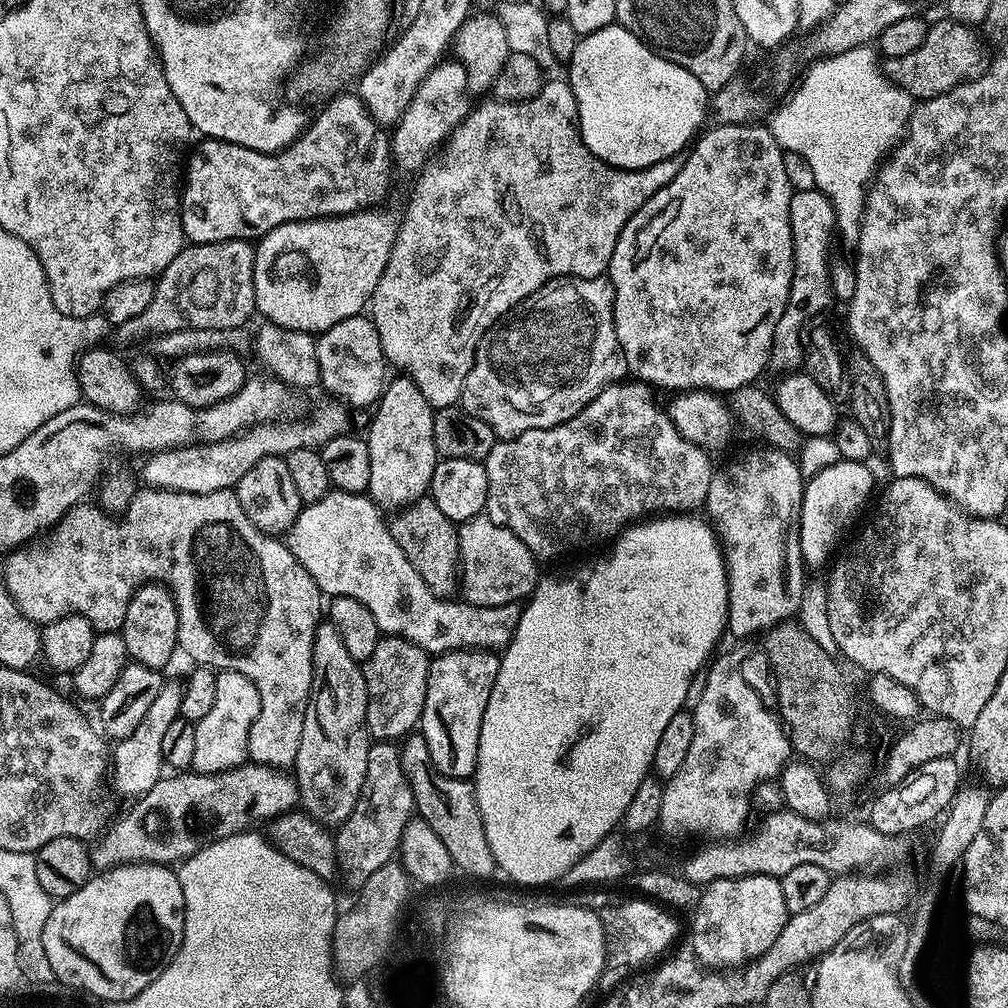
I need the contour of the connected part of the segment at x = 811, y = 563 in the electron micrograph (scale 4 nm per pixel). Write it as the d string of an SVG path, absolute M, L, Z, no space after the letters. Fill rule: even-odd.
M840 459L836 464L826 466L820 473L806 480L799 526L801 558L809 569L820 568L833 559L834 553L841 547L840 539L853 531L852 523L859 518L860 511L868 504L868 499L869 504L873 499L872 472L868 466L858 460Z

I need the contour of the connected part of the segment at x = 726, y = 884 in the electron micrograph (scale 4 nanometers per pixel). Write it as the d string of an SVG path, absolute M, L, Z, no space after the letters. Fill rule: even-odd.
M774 876L716 880L703 889L695 912L692 948L695 959L705 966L739 966L770 950L790 915L780 881Z

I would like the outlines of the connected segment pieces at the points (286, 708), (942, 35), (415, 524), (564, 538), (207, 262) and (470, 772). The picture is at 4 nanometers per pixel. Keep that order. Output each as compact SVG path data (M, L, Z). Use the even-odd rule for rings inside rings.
M223 488L217 492L211 492L210 494L190 494L189 492L162 492L159 490L140 490L137 491L136 496L130 502L130 506L124 515L120 519L114 519L105 516L100 511L99 507L92 506L92 508L84 508L88 506L77 506L60 521L58 525L58 531L56 537L52 540L52 545L49 548L36 548L33 552L26 552L24 554L16 554L9 558L4 564L4 576L2 576L2 583L8 587L8 593L14 598L14 602L18 606L18 610L22 610L22 614L26 614L26 618L30 618L37 626L43 626L54 622L58 618L66 618L67 616L81 616L86 618L96 629L97 633L101 632L120 632L124 626L124 619L126 618L126 610L128 609L128 603L130 598L134 595L140 587L144 584L150 584L153 582L161 582L167 584L168 588L172 591L172 595L176 598L176 609L178 610L178 648L181 653L185 652L193 661L191 662L196 666L215 666L217 669L226 672L237 672L242 674L246 678L250 678L250 682L254 682L254 690L258 690L258 702L260 703L260 709L258 710L258 718L254 718L254 726L250 726L250 734L248 735L248 760L257 764L268 764L271 768L282 768L285 770L291 769L295 765L298 758L298 742L302 742L302 722L306 718L306 706L308 705L308 695L310 694L310 682L312 681L312 642L314 634L316 633L316 625L322 618L322 604L320 608L320 600L322 601L322 593L318 585L314 582L314 578L310 575L306 569L300 565L294 558L294 554L290 554L287 543L283 539L277 538L275 535L264 532L258 526L254 526L254 522L250 522L250 518L246 518L246 510L242 510L242 506L238 502L235 491L230 488Z
M948 16L943 19L929 25L926 40L916 51L887 63L886 72L889 79L910 93L914 100L938 97L949 92L965 81L980 76L990 63L977 33L979 31L973 25L960 23Z
M431 495L415 500L393 516L396 517L390 520L392 537L394 542L398 542L398 546L402 546L406 558L410 558L410 566L414 566L418 574L422 574L422 582L430 586L434 595L451 597L458 588L460 551L457 548L457 525L450 518L446 518L442 510L438 510Z
M617 382L611 384L594 402L590 402L574 418L570 418L561 424L555 424L549 428L535 428L526 430L521 436L514 436L511 440L500 440L490 450L490 454L482 462L488 479L488 497L486 498L486 514L495 524L503 528L509 528L514 535L532 551L532 555L541 561L548 560L551 556L560 556L571 548L584 548L587 544L600 544L603 540L611 541L620 535L629 524L637 521L654 508L656 510L694 510L698 505L703 505L710 488L711 478L714 473L709 453L689 443L681 436L676 427L672 425L667 411L660 409L648 397L649 387L642 382Z
M229 238L222 242L214 242L213 244L193 244L189 243L180 251L178 258L174 258L174 262L170 262L170 266L166 266L166 270L161 272L158 279L155 281L156 293L150 302L150 306L146 306L146 310L142 310L142 314L138 314L138 318L134 318L126 325L127 331L132 332L149 332L149 337L165 336L167 332L174 330L186 330L193 328L194 330L222 330L226 333L231 333L232 328L240 328L247 322L256 312L255 294L254 294L254 262L256 249L250 243L247 244L247 239L244 238Z
M463 648L431 657L426 678L426 702L418 732L426 738L430 758L443 776L459 780L475 777L482 714L486 714L486 702L490 702L490 690L494 690L499 665L500 656L482 648Z

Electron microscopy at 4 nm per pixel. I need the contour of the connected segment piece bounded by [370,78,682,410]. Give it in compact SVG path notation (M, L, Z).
M564 78L549 79L540 88L540 93L534 98L523 100L517 104L508 104L504 100L488 98L485 104L478 103L465 117L463 123L455 129L448 138L440 161L429 163L419 175L420 181L408 200L408 206L402 211L399 221L397 238L389 256L388 265L378 282L370 301L370 315L374 326L378 330L378 338L382 342L384 359L393 369L399 370L403 375L412 377L412 381L422 390L422 398L433 410L437 408L450 408L459 401L462 394L462 382L466 382L466 374L470 374L470 366L476 357L476 348L480 338L487 329L499 324L513 308L522 300L537 295L545 286L559 281L561 278L579 278L589 280L595 276L607 273L608 264L614 254L614 246L630 218L643 206L662 186L666 186L678 174L682 163L680 156L672 156L662 162L654 162L649 168L615 168L602 162L593 152L584 145L580 137L578 106L572 93L572 85Z

